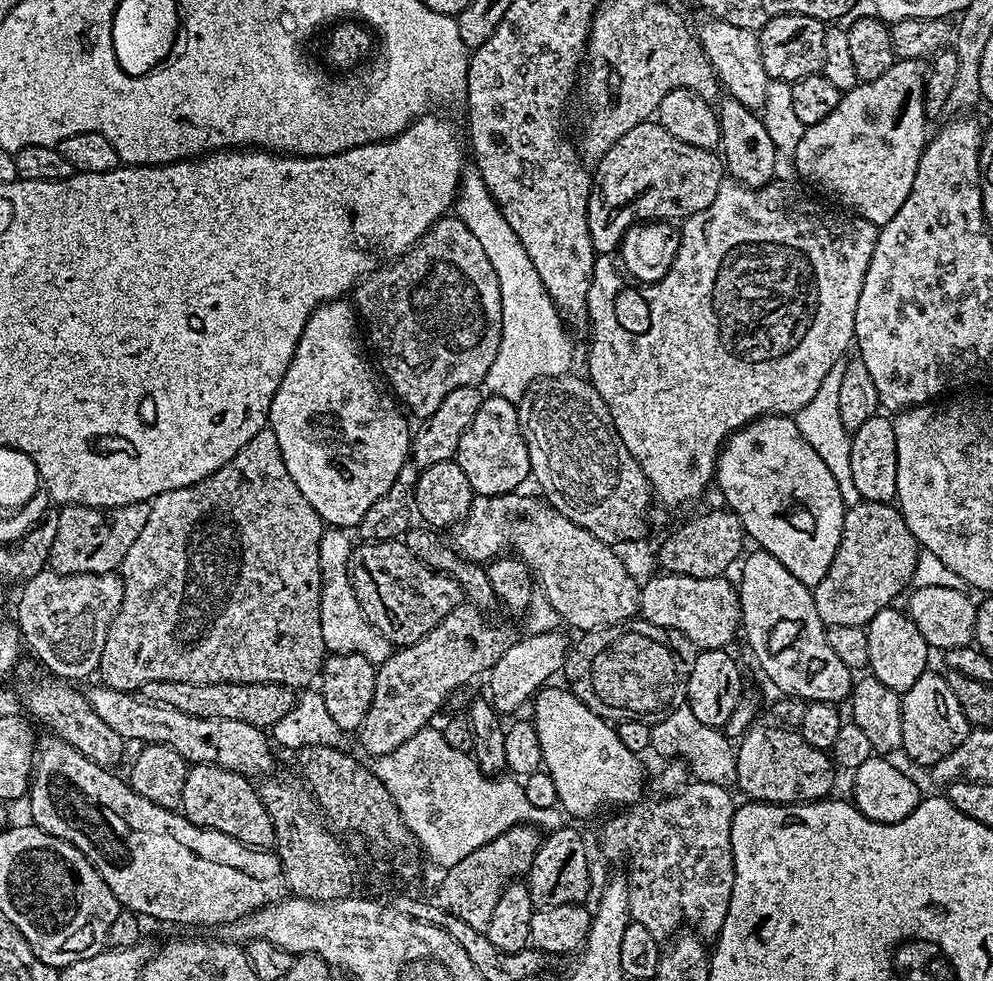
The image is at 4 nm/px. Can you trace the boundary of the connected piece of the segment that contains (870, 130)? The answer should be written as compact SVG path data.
M897 60L890 70L886 70L886 74L882 74L882 78L865 80L843 93L838 106L834 106L827 118L805 127L802 142L798 142L794 153L797 174L806 183L817 184L822 191L829 192L837 200L837 205L845 204L840 206L849 213L877 226L890 222L890 218L902 210L902 202L906 202L910 186L914 186L914 174L918 170L920 155L924 152L925 71L925 65L919 60Z

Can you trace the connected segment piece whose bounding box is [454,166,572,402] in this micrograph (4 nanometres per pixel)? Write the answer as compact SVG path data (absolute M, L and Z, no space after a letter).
M475 166L465 167L460 186L454 201L454 214L478 238L482 250L486 250L486 258L490 258L490 266L494 266L494 274L498 274L498 290L502 290L502 338L498 346L498 354L494 358L494 366L486 374L483 387L491 395L501 396L513 402L519 402L522 394L531 386L533 380L543 376L567 376L572 364L572 344L568 341L569 329L560 319L560 312L554 306L542 278L538 278L538 270L534 270L534 262L530 262L530 254L522 246L518 234L510 230L510 222L502 214L496 199L490 194L486 182L482 182L482 174Z

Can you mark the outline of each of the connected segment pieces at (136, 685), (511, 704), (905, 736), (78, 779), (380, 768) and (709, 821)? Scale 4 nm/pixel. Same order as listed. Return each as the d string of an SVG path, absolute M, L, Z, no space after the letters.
M265 426L226 462L212 476L202 482L178 490L163 492L150 501L150 518L134 546L126 550L118 569L120 581L124 584L124 597L120 609L114 614L114 622L106 634L106 646L102 646L102 658L98 669L103 687L135 693L146 682L169 680L170 682L242 682L243 684L281 684L293 690L304 690L317 683L324 667L326 649L322 642L322 618L320 617L320 567L318 546L326 527L323 520L306 502L302 490L294 486L290 470L282 458L278 446L278 434Z
M557 630L525 635L523 638L517 639L515 644L511 644L506 650L506 654L502 654L502 658L498 658L498 662L486 676L489 692L487 695L496 696L492 698L494 698L497 712L507 714L507 712L518 711L524 703L527 705L536 693L551 681L548 679L555 672L557 675L563 669L564 657L568 655L570 640L567 640L562 633L563 631Z
M929 670L902 694L902 752L916 764L931 766L937 764L950 750L957 748L968 736L970 725L962 706L958 706L958 698L954 698L954 690L950 690L947 675L939 676L935 670Z
M59 738L48 739L52 740L46 741L45 744L43 741L34 757L35 764L30 777L30 787L26 793L28 808L32 811L31 823L44 832L48 832L51 836L57 836L66 842L70 842L70 846L78 849L91 862L94 870L98 870L98 874L106 882L106 886L110 886L110 890L116 896L117 902L125 909L136 913L141 918L149 916L152 920L165 920L168 924L197 924L200 928L216 928L219 924L221 926L230 925L235 920L241 920L243 916L249 916L249 914L257 912L260 908L265 908L285 899L286 885L283 866L281 866L275 851L262 848L247 848L242 842L238 842L218 830L194 826L194 822L190 822L179 811L158 806L154 802L150 802L150 798L142 798L142 794L135 792L127 779L120 777L119 780L115 776L117 774L115 771L98 766L93 760L83 756L77 748L67 744L65 740Z
M423 728L388 755L375 757L371 770L381 780L398 808L404 824L413 833L415 841L429 858L441 868L457 865L478 847L493 841L498 834L516 824L532 824L545 833L555 832L565 825L563 811L556 806L536 808L529 801L523 783L512 776L487 777L476 767L475 759L467 752L454 748L446 741L441 729Z
M688 782L672 795L652 798L649 804L633 804L627 810L605 819L609 820L600 832L600 848L605 856L603 859L620 860L623 856L628 859L626 879L632 920L646 926L646 930L650 930L656 940L667 941L681 925L687 926L701 938L720 935L722 922L726 922L726 910L730 910L730 894L734 890L736 873L730 846L730 826L737 805L732 804L732 796L728 791L723 784Z

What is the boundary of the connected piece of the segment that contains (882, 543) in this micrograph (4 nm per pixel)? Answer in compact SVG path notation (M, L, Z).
M860 501L847 507L843 516L842 534L839 538L838 550L834 561L830 562L830 570L822 582L814 585L812 597L818 610L818 618L828 627L858 626L865 627L884 608L893 603L892 600L904 587L913 583L915 566L917 565L920 547L906 526L904 516L892 504Z

